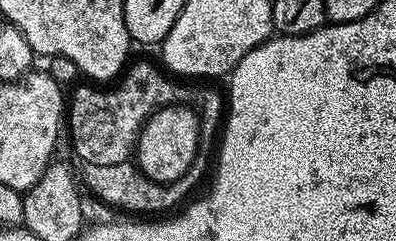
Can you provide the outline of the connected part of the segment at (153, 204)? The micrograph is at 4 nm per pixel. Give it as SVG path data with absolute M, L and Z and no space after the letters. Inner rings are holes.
M198 153L191 165L191 169L187 169L187 173L183 173L183 177L179 177L170 183L151 181L151 177L144 175L141 168L133 161L120 163L119 165L91 165L90 163L81 163L79 167L79 179L88 194L99 197L107 206L116 209L118 212L134 211L137 214L134 216L137 217L157 217L162 213L169 213L174 209L180 208L194 194L192 191L200 185L201 178L205 174L208 176L211 171L210 160L208 163L205 159L208 158Z

